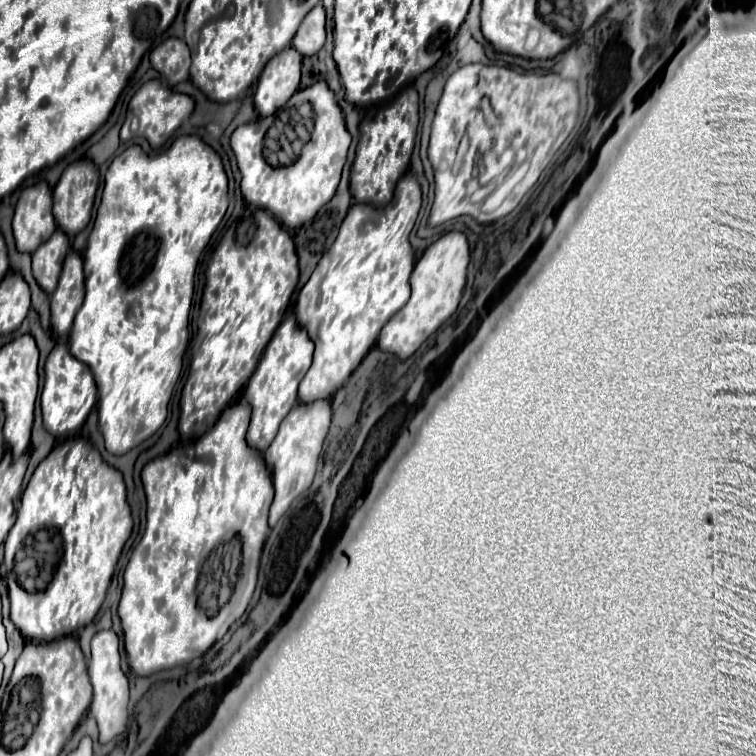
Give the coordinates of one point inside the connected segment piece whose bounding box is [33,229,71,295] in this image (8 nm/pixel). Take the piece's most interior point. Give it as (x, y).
(48, 260)

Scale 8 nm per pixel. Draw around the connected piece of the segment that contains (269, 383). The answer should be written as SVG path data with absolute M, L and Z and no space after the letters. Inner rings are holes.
M293 315L285 317L285 321L279 325L273 339L269 341L257 371L249 379L247 389L243 393L245 401L253 409L249 431L247 431L247 443L255 451L265 453L265 449L271 445L281 421L297 405L297 387L299 387L301 379L305 377L307 369L311 367L311 357L313 357L313 341L305 333L305 329L301 329L295 323Z

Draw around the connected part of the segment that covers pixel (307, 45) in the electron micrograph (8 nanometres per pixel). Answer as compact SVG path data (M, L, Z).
M317 5L309 15L303 19L295 39L293 47L299 49L303 57L311 57L319 53L319 49L325 45L325 9L323 5Z

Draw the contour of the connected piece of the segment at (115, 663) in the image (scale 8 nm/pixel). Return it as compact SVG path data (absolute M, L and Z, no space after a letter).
M99 631L93 641L91 641L91 651L93 657L89 661L87 673L93 685L93 701L89 707L89 713L95 717L97 727L99 727L99 743L105 745L117 735L121 735L127 725L129 725L129 713L127 713L127 703L129 703L129 683L125 673L119 667L119 639L113 631Z

